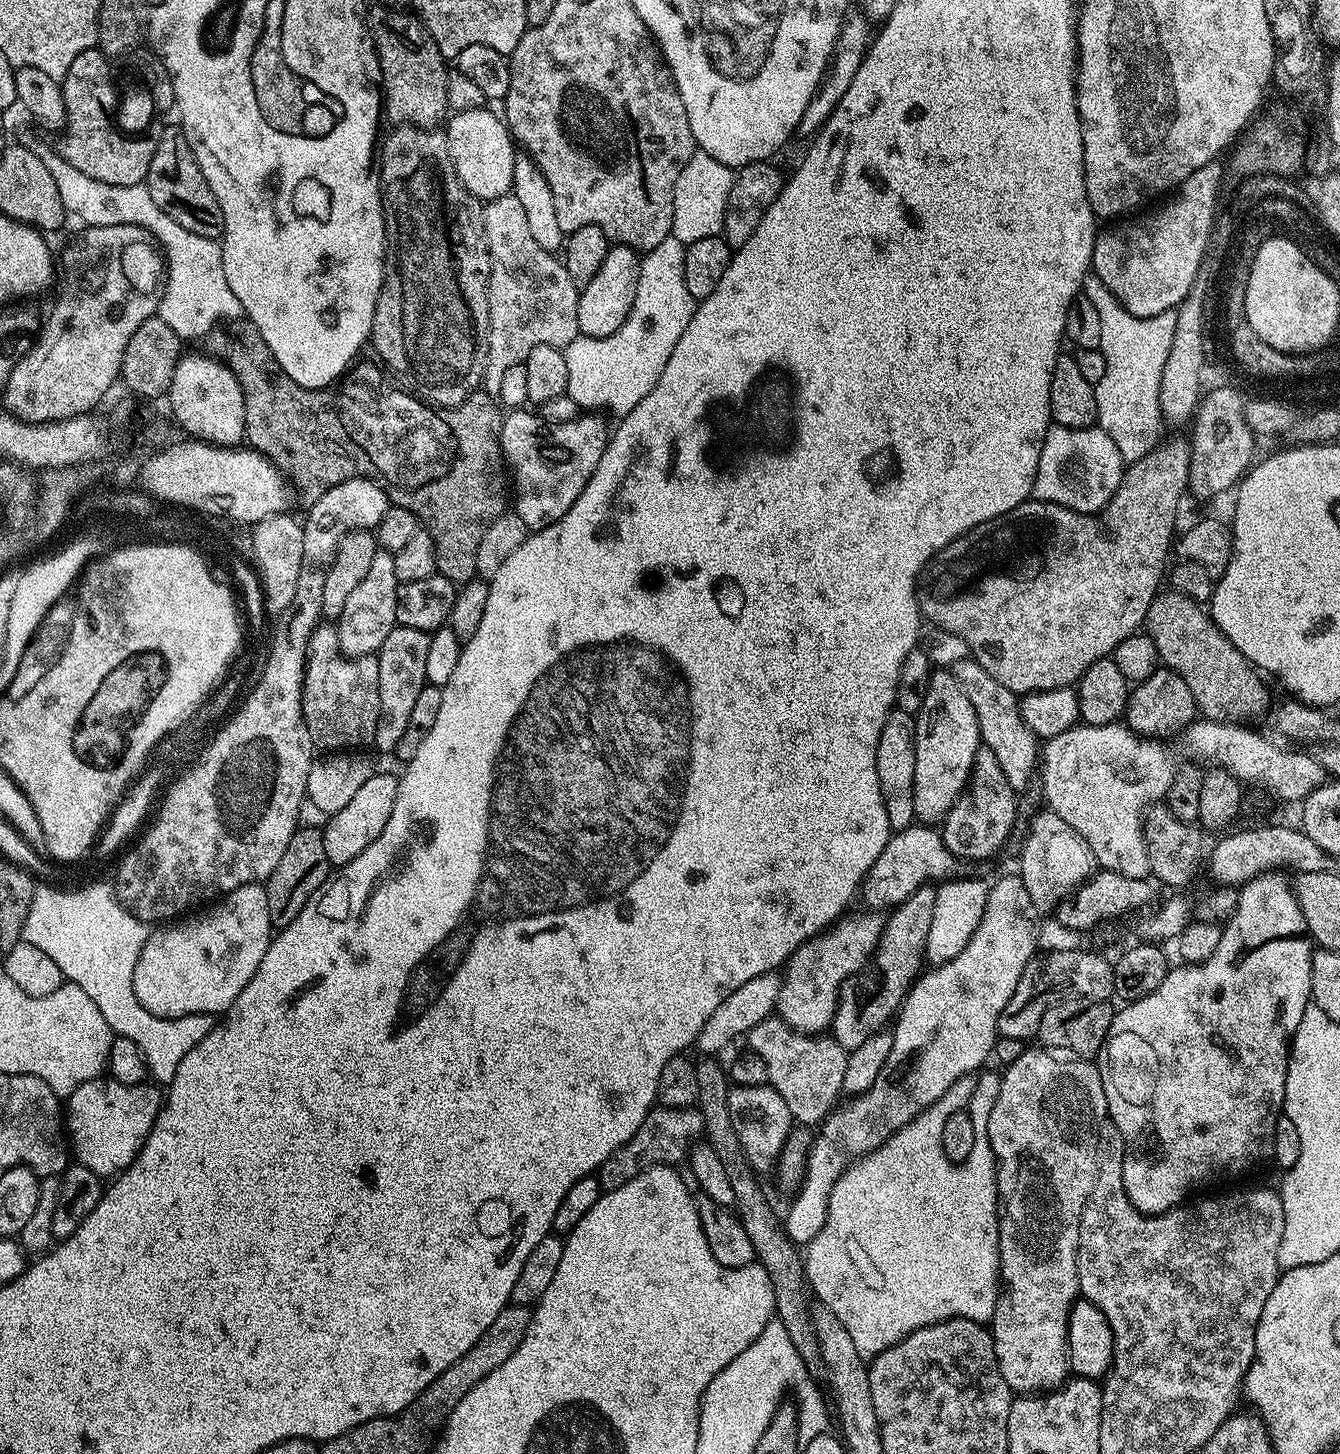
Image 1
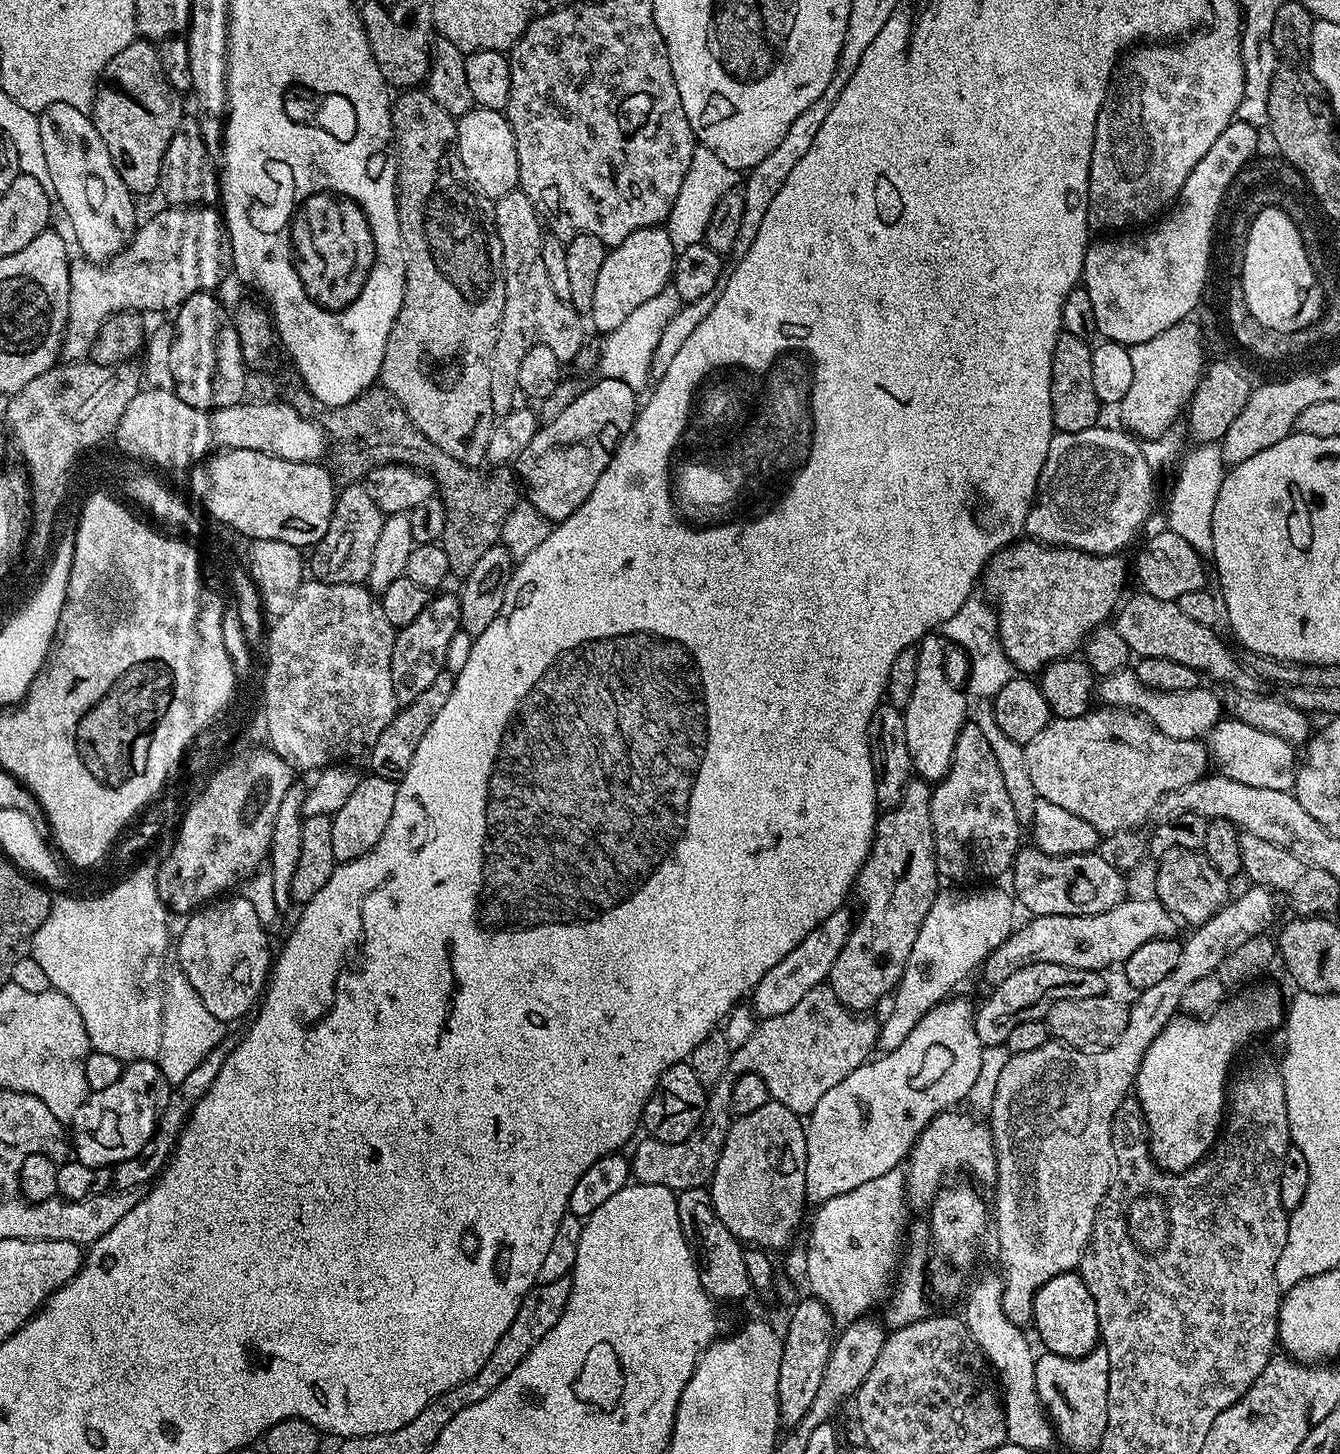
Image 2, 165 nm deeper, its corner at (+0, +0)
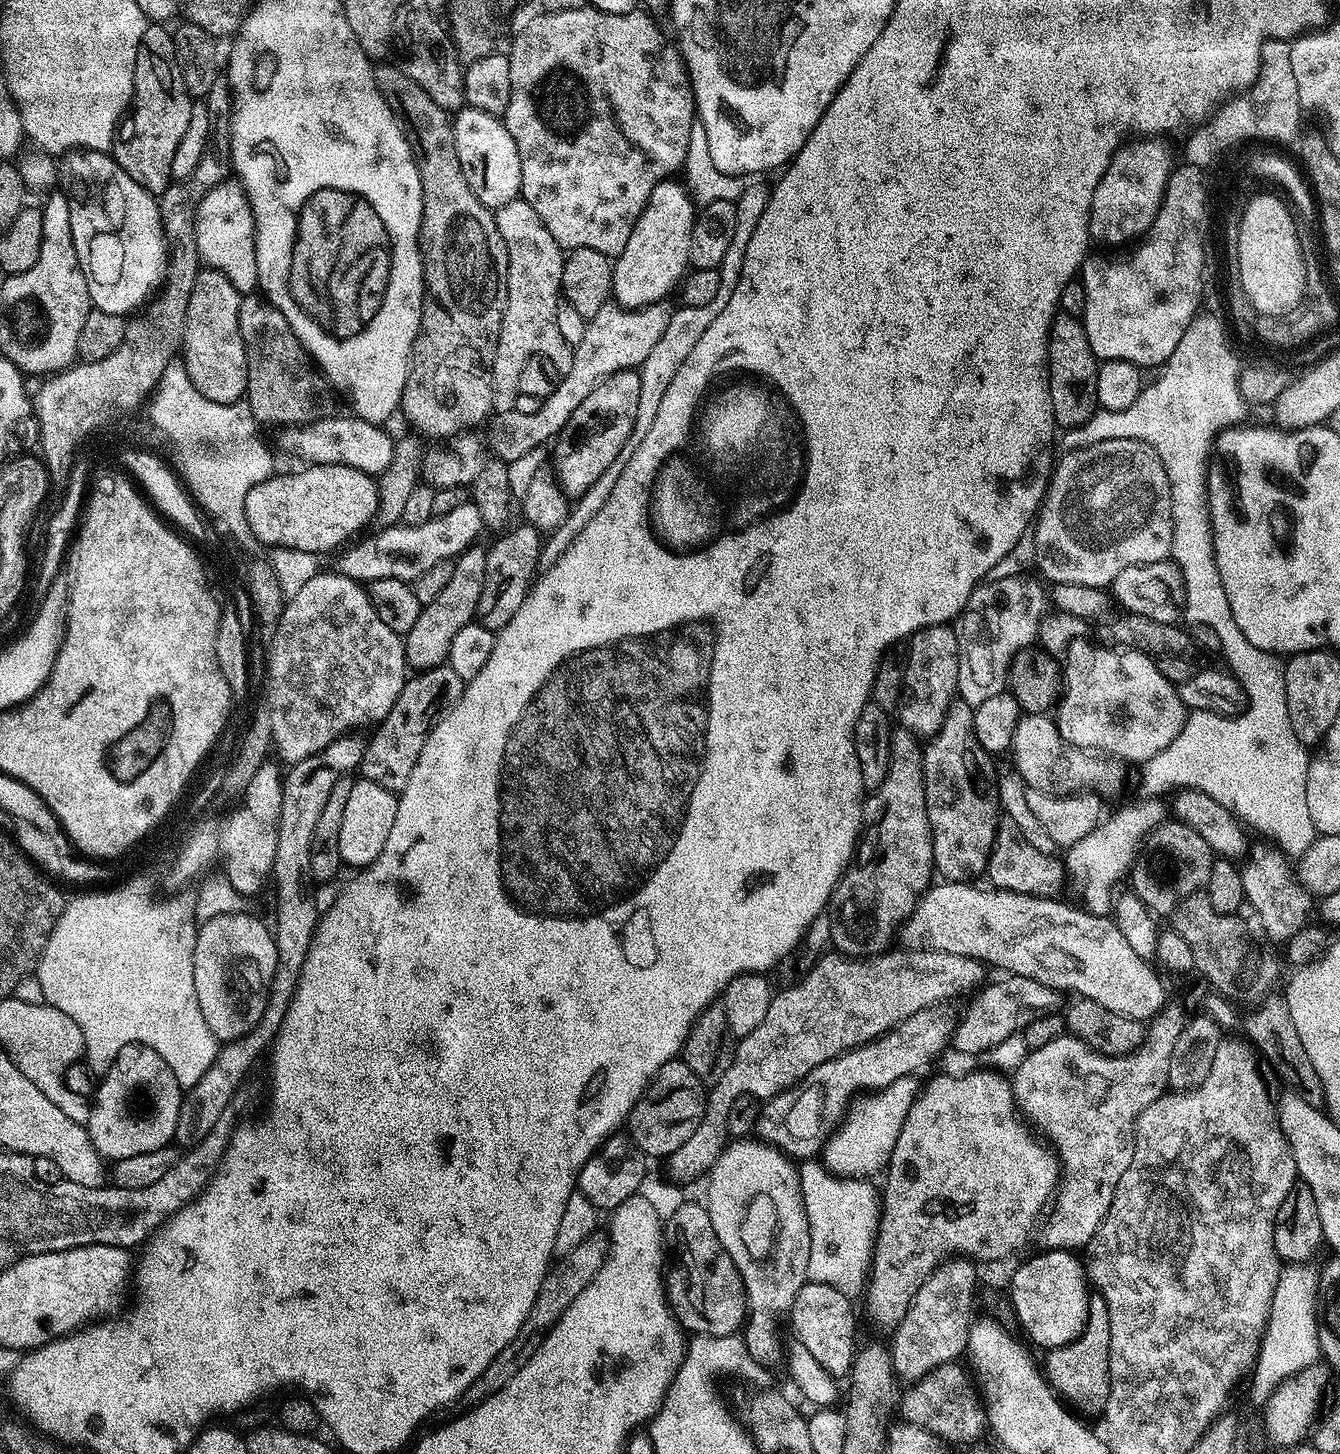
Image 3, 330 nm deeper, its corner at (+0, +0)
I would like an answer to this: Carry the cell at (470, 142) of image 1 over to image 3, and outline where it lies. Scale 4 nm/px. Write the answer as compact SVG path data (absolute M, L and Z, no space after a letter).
M467 106L455 113L452 121L454 142L458 150L458 162L462 162L462 174L470 182L470 190L490 209L498 209L506 202L520 196L522 166L518 162L518 146L506 130L503 119Z

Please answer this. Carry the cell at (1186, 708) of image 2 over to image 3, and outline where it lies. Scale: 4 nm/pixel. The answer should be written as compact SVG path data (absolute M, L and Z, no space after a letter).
M1085 638L1067 645L1068 661L1065 659L1062 664L1062 695L1054 712L1056 729L1060 731L1061 738L1075 748L1095 750L1120 762L1133 760L1136 766L1143 765L1144 761L1154 758L1154 754L1166 750L1166 746L1170 746L1182 730L1186 709L1180 701L1177 685L1162 678L1153 657L1116 646L1100 646L1104 648L1096 652L1090 641Z

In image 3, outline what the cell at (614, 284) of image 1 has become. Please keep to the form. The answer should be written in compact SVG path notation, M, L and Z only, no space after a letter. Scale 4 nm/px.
M669 178L662 181L650 194L638 222L634 222L634 230L630 230L630 238L626 241L626 250L615 257L612 265L612 295L615 303L622 308L645 308L647 304L659 304L664 296L673 295L674 289L683 281L689 271L688 254L692 250L692 221L694 219L694 203L688 189L683 183Z

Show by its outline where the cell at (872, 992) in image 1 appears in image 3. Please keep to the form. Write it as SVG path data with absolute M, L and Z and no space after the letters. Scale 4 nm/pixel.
M897 727L890 742L890 766L882 786L878 786L862 804L862 835L854 863L841 876L826 909L830 917L831 947L853 958L871 958L889 951L905 920L912 916L916 903L934 880L932 866L932 831L926 814L924 785L924 749L913 732Z

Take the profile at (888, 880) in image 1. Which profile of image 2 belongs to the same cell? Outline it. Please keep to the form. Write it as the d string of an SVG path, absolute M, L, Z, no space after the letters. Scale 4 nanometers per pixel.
M847 907L839 908L834 914L830 914L810 932L796 946L786 954L784 958L773 969L756 983L750 994L750 1004L759 1019L778 1017L786 1013L791 1007L797 1005L814 988L814 986L825 983L834 961L841 953L845 940L852 932L854 916L848 912Z

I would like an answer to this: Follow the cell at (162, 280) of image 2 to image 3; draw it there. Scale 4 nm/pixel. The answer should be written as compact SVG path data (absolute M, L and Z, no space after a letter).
M235 178L218 182L209 188L196 208L196 250L207 267L218 270L230 278L241 294L257 291L258 258L256 257L256 234L252 230L252 211L244 193L244 187Z

